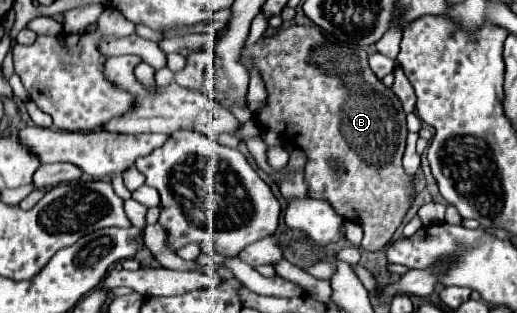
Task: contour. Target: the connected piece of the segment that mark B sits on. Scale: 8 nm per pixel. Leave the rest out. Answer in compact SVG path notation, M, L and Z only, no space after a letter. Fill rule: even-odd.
M290 25L272 37L264 37L254 45L244 47L240 61L258 69L268 91L266 105L256 115L258 125L276 131L284 141L296 145L306 155L304 171L310 195L316 199L328 199L340 217L360 223L364 229L364 249L382 249L412 207L414 177L402 167L408 133L406 113L394 91L384 87L384 83L370 71L368 53L360 47L330 41L316 25ZM330 159L336 159L344 173L336 173Z

